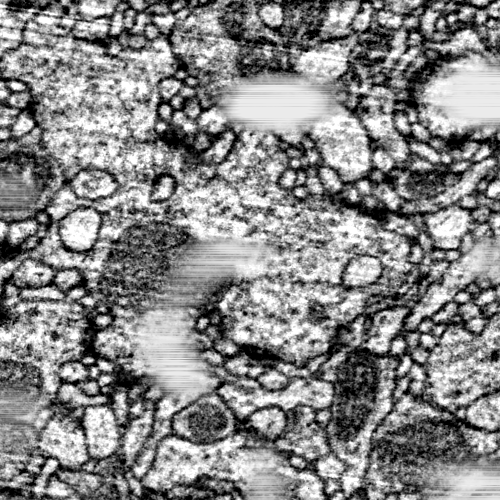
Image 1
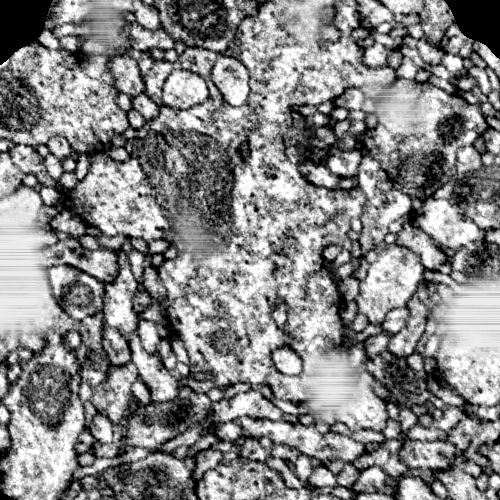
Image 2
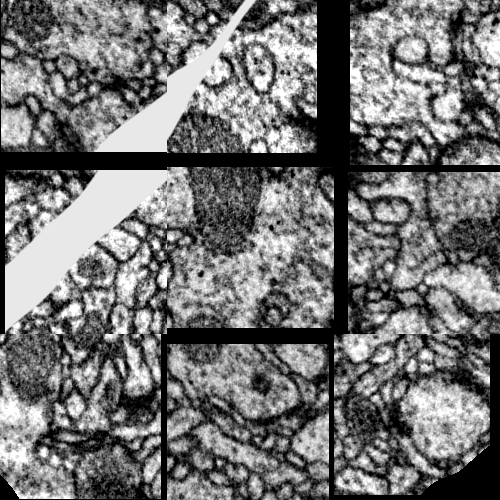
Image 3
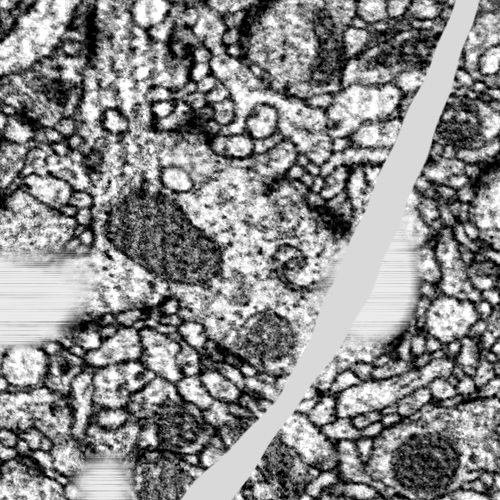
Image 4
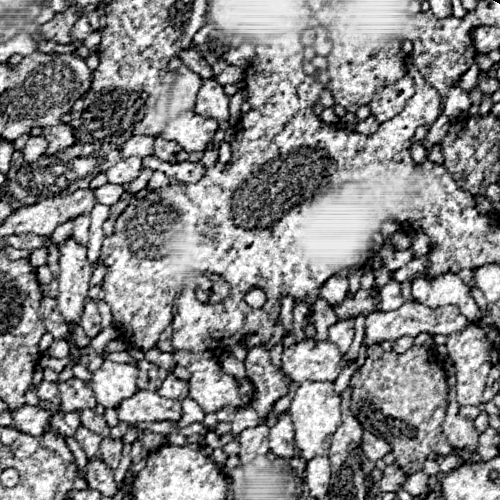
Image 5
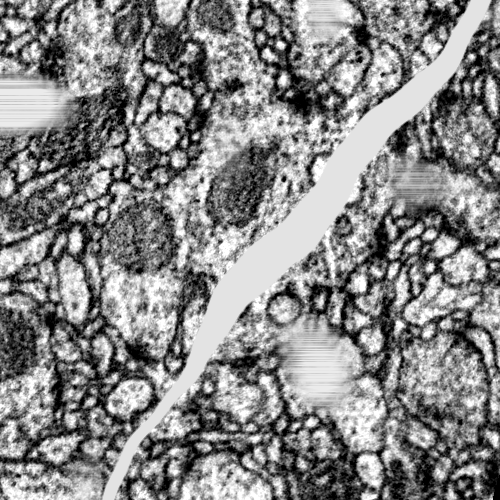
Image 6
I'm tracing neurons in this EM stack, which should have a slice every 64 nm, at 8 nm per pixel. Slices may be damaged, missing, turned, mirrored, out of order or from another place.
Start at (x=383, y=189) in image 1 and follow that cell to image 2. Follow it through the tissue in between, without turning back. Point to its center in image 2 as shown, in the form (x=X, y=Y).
(x=357, y=356)

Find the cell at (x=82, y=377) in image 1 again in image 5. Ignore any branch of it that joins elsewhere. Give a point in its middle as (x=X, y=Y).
(x=321, y=43)

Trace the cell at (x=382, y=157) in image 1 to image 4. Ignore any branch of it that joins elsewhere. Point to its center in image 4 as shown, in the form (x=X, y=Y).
(x=430, y=209)

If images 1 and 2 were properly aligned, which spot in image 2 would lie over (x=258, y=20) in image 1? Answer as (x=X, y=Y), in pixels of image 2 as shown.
(x=456, y=147)

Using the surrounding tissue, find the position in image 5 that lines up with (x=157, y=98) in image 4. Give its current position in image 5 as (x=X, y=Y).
(x=414, y=245)

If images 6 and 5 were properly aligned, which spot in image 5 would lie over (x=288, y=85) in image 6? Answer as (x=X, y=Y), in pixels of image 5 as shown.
(x=328, y=106)

